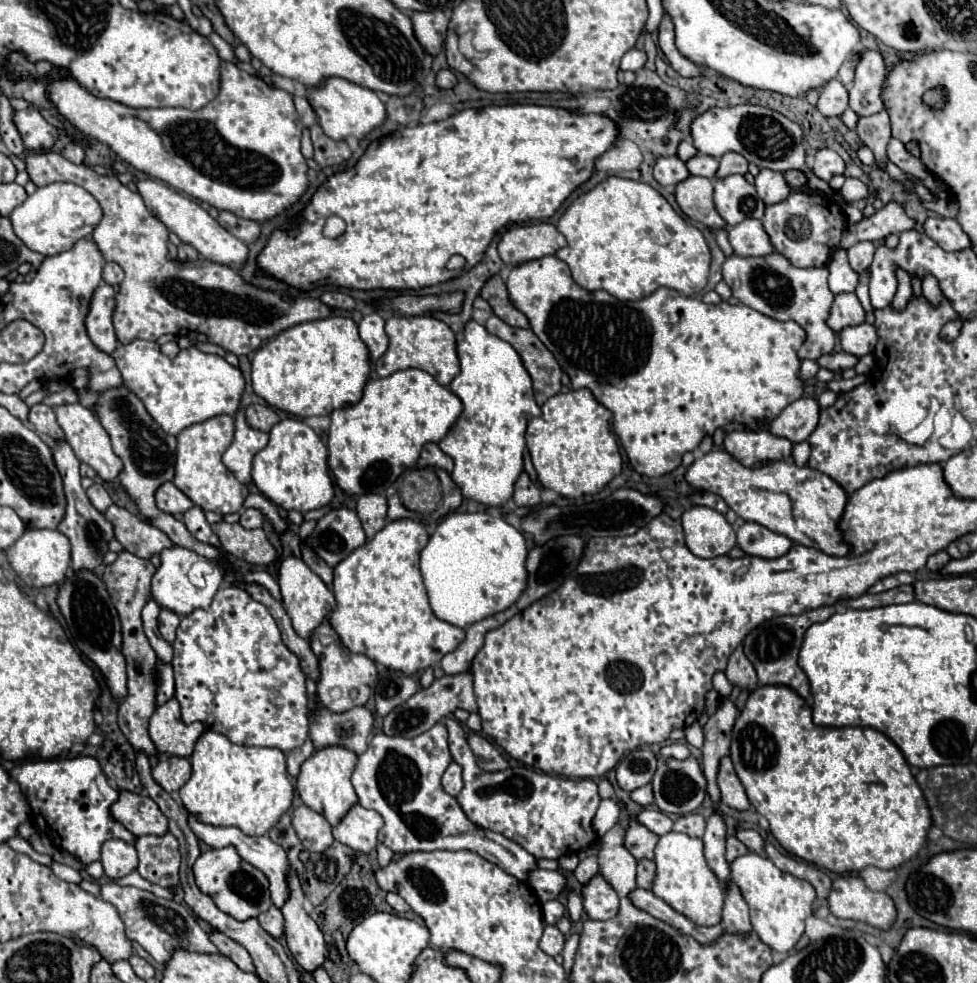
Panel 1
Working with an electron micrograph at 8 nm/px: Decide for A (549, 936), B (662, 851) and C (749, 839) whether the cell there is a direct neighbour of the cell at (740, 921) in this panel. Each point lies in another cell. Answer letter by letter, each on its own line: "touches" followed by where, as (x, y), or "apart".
A: apart
B: touches (722, 904)
C: apart

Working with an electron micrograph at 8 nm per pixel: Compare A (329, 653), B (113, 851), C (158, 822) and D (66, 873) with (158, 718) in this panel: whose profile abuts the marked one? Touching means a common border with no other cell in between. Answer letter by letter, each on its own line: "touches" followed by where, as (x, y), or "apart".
A: apart
B: apart
C: apart
D: apart

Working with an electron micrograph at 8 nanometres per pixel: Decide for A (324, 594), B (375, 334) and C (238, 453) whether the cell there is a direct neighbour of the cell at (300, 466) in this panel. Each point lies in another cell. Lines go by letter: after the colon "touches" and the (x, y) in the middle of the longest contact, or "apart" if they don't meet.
A: apart
B: apart
C: touches (255, 454)

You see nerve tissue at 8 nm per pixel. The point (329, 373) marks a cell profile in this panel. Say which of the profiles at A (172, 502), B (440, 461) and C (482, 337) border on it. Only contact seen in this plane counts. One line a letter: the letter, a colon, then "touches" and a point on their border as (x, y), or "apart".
A: apart
B: apart
C: apart

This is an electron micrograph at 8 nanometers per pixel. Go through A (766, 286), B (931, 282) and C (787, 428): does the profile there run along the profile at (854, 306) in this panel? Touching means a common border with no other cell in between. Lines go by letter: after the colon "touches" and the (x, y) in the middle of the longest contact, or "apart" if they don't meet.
A: touches (827, 317)
B: apart
C: apart

